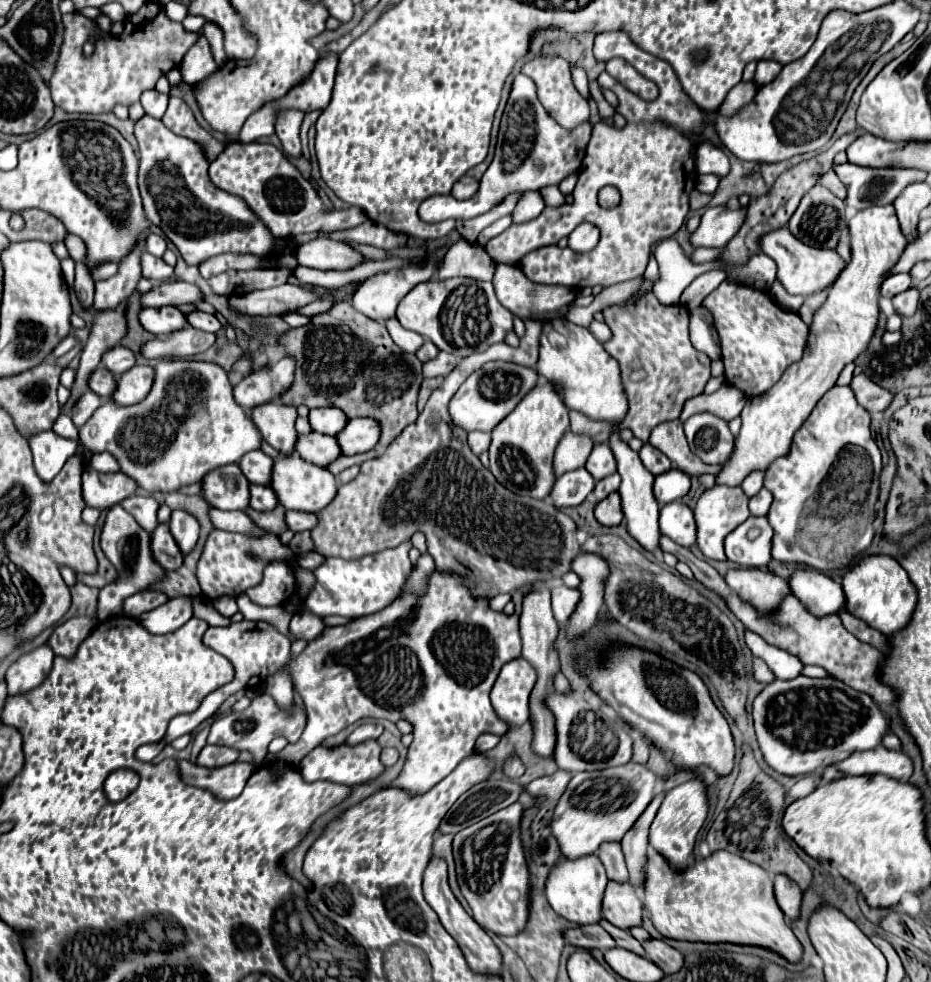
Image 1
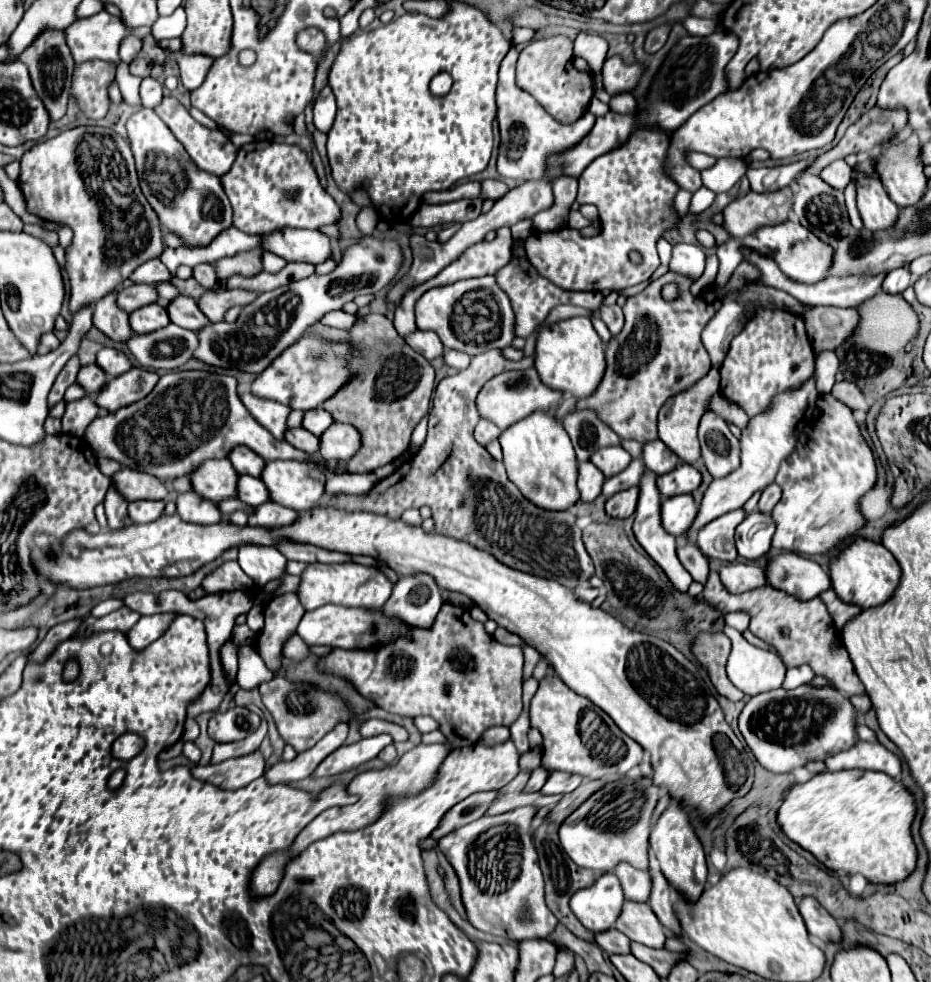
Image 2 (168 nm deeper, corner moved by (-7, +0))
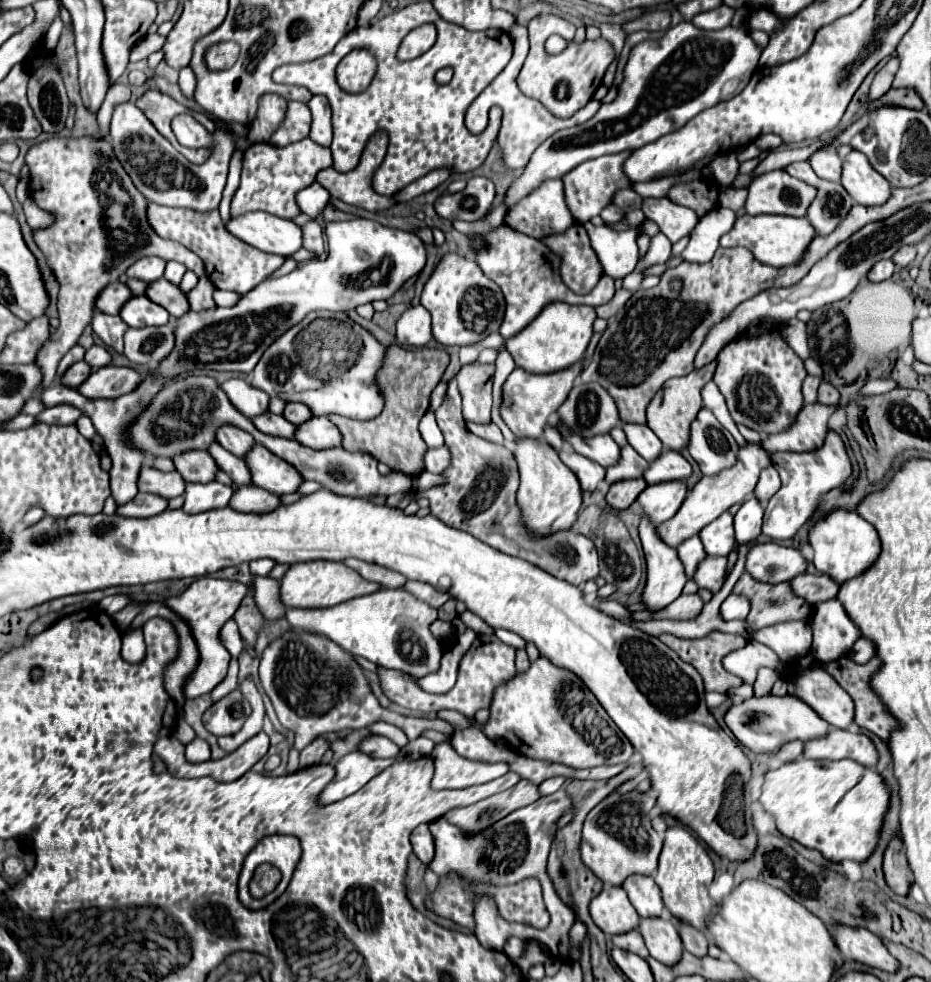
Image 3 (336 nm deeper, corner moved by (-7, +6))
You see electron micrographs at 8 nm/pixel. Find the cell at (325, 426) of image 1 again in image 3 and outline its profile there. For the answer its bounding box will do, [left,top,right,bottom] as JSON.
[284,403,312,425]

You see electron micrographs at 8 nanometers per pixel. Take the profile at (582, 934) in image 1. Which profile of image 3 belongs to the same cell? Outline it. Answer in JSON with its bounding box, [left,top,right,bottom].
[610,931,648,959]

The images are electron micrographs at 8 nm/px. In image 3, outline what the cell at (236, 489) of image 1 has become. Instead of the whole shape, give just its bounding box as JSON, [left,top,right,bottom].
[174,451,218,483]

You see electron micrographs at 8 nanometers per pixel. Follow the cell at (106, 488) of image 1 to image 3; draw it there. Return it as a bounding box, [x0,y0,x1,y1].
[138,465,184,499]

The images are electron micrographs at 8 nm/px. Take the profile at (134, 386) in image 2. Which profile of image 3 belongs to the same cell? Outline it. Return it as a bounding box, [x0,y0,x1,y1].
[78,365,142,399]

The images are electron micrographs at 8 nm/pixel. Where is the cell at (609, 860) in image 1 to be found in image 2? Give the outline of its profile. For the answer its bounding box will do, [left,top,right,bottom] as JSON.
[614,863,650,903]

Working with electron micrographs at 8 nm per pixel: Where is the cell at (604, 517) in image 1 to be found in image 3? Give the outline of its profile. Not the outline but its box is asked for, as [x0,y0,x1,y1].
[606,477,646,509]

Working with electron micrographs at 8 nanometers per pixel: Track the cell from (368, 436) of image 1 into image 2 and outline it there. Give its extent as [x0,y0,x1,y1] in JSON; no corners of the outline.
[320,423,360,461]

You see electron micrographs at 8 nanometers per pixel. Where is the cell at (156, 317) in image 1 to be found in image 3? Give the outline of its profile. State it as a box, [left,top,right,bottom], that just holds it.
[120,297,170,327]

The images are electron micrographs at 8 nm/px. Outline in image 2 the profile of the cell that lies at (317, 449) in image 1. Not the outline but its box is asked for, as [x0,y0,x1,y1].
[286,427,320,453]

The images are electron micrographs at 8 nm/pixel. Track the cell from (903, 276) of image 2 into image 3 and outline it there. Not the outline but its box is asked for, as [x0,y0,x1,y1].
[868,259,896,281]

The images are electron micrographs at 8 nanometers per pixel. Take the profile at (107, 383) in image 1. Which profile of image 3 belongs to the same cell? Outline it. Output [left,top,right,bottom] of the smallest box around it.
[60,361,92,387]

